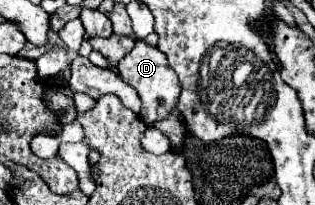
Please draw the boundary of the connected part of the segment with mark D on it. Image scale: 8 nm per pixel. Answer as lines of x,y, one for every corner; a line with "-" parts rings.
137,39
135,41
135,47
131,49
131,53
127,53
119,65
119,75
125,83
129,83
131,87
137,89
141,101
143,101
143,109
141,109
141,119
147,123
147,125
153,125
157,119
163,119
175,105
177,105
177,97
179,97
179,79
177,79
177,73
169,67
167,63
167,57
155,47
155,45
149,45
145,43
143,39

